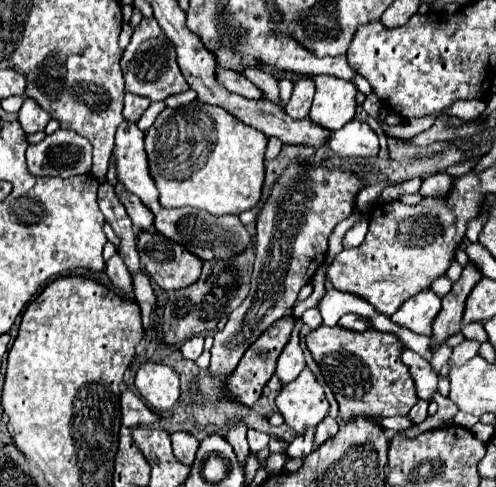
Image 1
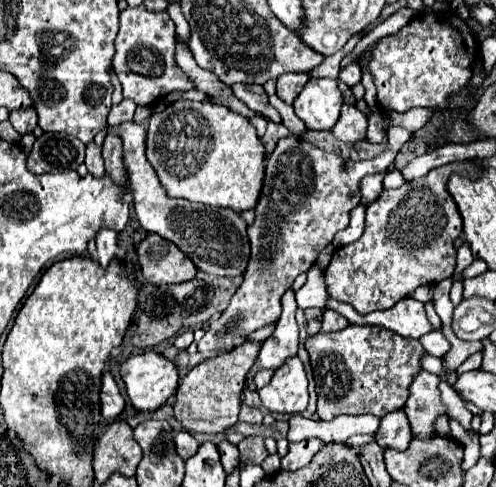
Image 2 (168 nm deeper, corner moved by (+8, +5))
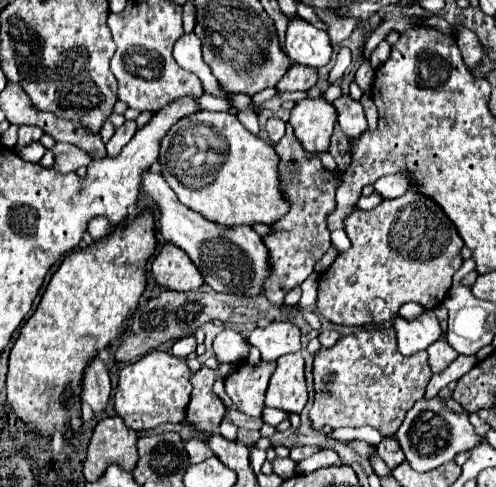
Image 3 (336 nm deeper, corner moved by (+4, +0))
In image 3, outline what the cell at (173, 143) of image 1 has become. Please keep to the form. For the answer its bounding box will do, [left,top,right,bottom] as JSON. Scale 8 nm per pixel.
[158,112,288,226]

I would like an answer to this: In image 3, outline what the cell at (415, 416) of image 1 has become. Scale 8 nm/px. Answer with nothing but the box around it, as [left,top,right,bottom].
[378,438,404,470]

